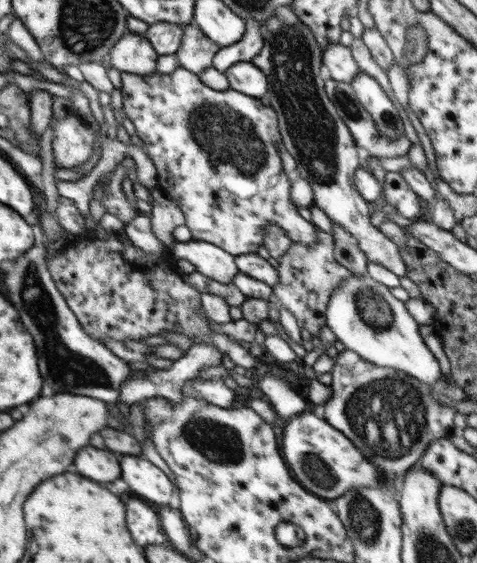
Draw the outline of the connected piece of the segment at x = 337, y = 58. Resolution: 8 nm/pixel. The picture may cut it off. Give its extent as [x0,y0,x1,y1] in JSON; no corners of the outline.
[322,43,360,84]

